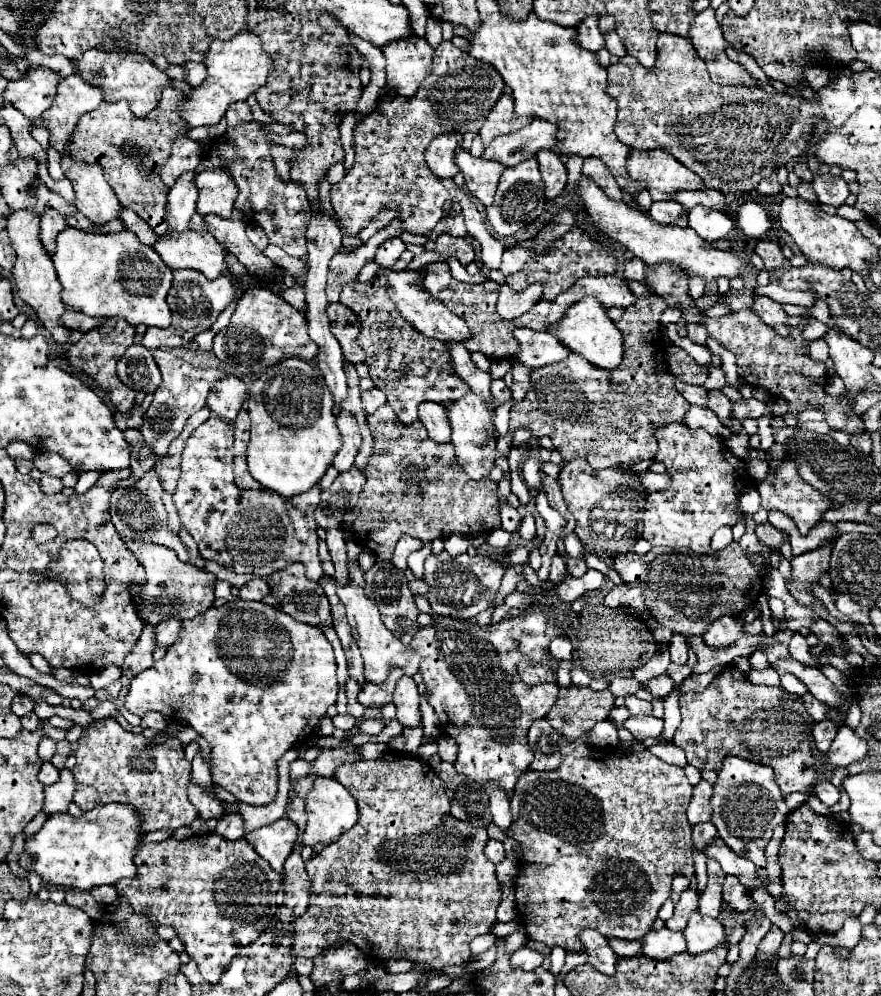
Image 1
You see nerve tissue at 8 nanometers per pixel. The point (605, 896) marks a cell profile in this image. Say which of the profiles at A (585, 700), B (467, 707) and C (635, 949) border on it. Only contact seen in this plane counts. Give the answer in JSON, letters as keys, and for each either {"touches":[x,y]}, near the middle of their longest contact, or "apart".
{"A":{"touches":[573,739]},"B":{"touches":[517,779]},"C":{"touches":[625,939]}}

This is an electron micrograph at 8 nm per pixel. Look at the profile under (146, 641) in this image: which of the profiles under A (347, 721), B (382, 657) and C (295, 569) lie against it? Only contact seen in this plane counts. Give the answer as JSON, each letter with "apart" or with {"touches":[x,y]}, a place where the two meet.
{"A":"apart","B":"apart","C":"apart"}

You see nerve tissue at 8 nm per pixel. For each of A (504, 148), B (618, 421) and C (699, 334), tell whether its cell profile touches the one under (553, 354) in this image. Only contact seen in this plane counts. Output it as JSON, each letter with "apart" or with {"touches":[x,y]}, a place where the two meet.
{"A":"apart","B":{"touches":[554,362]},"C":"apart"}

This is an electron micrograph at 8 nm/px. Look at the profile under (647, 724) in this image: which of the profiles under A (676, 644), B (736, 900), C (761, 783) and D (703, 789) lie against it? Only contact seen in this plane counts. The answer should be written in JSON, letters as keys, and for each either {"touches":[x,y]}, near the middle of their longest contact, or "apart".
{"A":"apart","B":"apart","C":"apart","D":"apart"}

